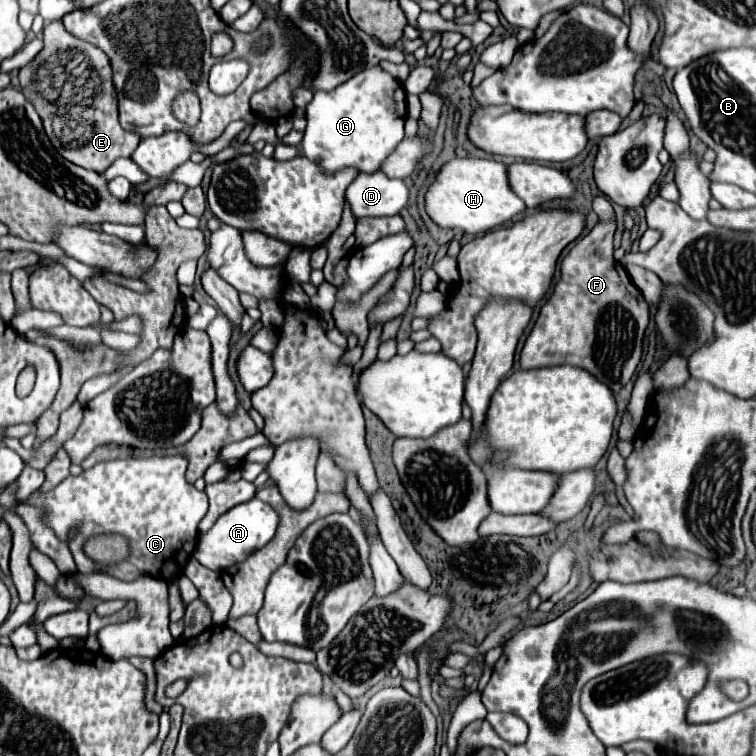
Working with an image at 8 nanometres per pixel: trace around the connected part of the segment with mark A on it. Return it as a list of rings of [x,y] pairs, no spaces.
[[[253,497],[251,501],[245,501],[227,511],[225,515],[221,515],[217,523],[205,535],[201,535],[201,541],[193,555],[195,559],[199,559],[203,567],[221,571],[231,567],[231,563],[243,561],[247,555],[251,555],[251,551],[265,547],[275,537],[277,527],[279,527],[279,513],[269,503]]]

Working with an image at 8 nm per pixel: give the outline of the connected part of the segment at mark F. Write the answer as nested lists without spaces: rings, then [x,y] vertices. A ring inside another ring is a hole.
[[[597,223],[587,235],[577,239],[575,247],[561,261],[561,281],[557,281],[553,295],[541,307],[541,313],[523,345],[521,369],[553,367],[553,365],[573,365],[583,367],[617,393],[627,385],[641,361],[643,333],[649,323],[649,307],[641,291],[633,285],[631,277],[621,263],[613,257],[613,233],[615,223]]]

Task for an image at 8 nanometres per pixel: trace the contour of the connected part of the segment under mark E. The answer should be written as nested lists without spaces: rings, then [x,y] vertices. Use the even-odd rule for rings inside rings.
[[[61,21],[49,23],[43,35],[43,51],[19,71],[23,95],[33,103],[53,147],[67,161],[103,173],[115,159],[131,157],[139,145],[139,135],[127,133],[119,125],[109,59],[99,47],[69,35]],[[57,117],[67,119],[61,129],[53,123]]]

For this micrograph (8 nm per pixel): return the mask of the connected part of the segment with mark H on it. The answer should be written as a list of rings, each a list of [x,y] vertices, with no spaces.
[[[453,159],[441,167],[425,197],[427,213],[439,227],[461,229],[481,235],[501,227],[527,209],[525,201],[511,189],[507,167],[493,159]]]

